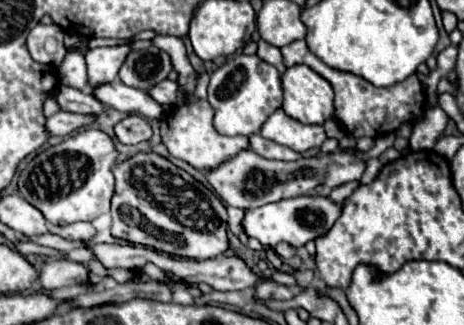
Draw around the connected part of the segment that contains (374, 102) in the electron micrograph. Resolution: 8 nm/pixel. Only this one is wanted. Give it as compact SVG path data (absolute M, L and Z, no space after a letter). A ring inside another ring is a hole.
M297 40L297 42L291 42L289 46L283 46L281 56L283 56L283 64L287 68L293 64L305 64L305 66L313 68L317 74L321 74L325 80L331 82L331 86L335 90L335 118L355 138L361 138L361 136L377 138L381 134L395 132L403 122L419 120L427 108L427 98L425 98L421 82L417 80L415 74L399 84L389 86L389 88L377 88L355 74L339 72L339 70L325 66L317 56L313 56L309 52L305 40Z

